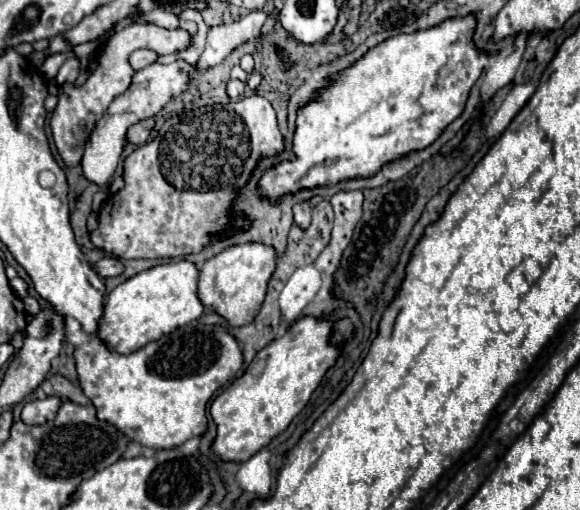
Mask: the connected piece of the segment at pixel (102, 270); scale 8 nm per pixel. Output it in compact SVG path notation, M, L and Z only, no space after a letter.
M112 256L102 258L94 268L102 278L116 278L124 272L124 264L118 258L112 258Z

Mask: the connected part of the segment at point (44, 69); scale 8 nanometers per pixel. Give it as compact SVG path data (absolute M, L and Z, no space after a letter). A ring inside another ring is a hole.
M68 50L68 52L58 53L50 56L46 60L44 60L44 64L40 66L40 72L42 72L42 76L44 76L46 80L54 78L64 61L71 57L75 57L74 52L71 50Z

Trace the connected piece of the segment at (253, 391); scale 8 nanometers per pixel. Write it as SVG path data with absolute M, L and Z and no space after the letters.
M300 318L282 338L262 348L246 372L212 400L210 416L216 424L216 438L210 450L220 456L220 460L244 462L288 428L340 354L330 344L330 330L332 324L328 322Z

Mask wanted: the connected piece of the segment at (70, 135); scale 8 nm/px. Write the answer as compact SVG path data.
M144 22L128 26L120 32L116 32L114 36L110 36L96 52L96 68L94 68L94 72L90 72L90 78L82 86L66 82L66 84L60 84L60 88L58 88L58 92L60 92L58 94L58 106L52 112L50 128L54 134L56 148L58 148L60 156L64 158L64 162L68 166L80 164L82 154L84 154L84 144L86 144L90 132L94 130L96 122L102 118L102 114L106 112L110 102L128 88L132 74L134 74L132 66L128 64L128 56L134 50L150 48L156 54L166 56L166 54L176 54L188 46L190 46L190 34L186 30L182 30L182 28L166 30L166 28L144 24Z

